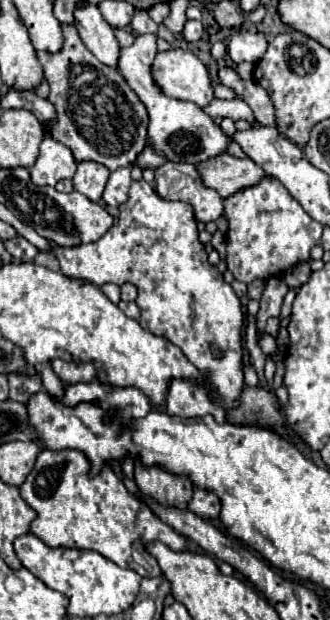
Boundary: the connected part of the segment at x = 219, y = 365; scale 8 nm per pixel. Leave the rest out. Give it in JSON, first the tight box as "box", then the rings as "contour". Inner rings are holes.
{"box":[55,180,243,406],"contour":[[[145,180],[133,182],[129,200],[119,206],[121,214],[117,224],[107,230],[107,234],[93,242],[81,244],[75,248],[55,248],[55,256],[61,264],[61,272],[71,278],[83,278],[97,286],[107,282],[125,284],[131,282],[137,286],[137,306],[141,308],[139,324],[157,334],[169,338],[175,346],[183,350],[187,360],[197,366],[201,374],[209,378],[217,394],[223,398],[225,406],[237,404],[241,398],[243,380],[243,310],[233,288],[223,280],[221,272],[207,262],[207,252],[197,238],[197,220],[193,208],[187,202],[169,202],[157,196],[155,188]]]}

